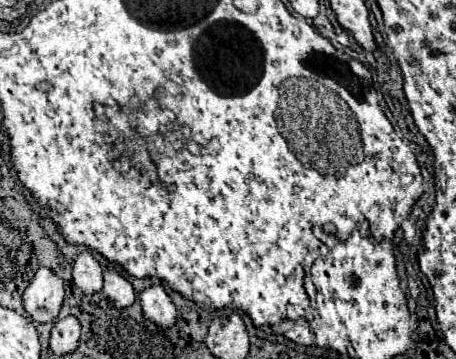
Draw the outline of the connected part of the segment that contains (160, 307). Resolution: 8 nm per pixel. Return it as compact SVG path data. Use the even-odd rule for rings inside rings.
M151 285L147 287L141 295L141 307L143 307L143 315L153 321L159 327L173 327L175 325L175 305L171 303L169 295L165 293L165 289L161 285Z

